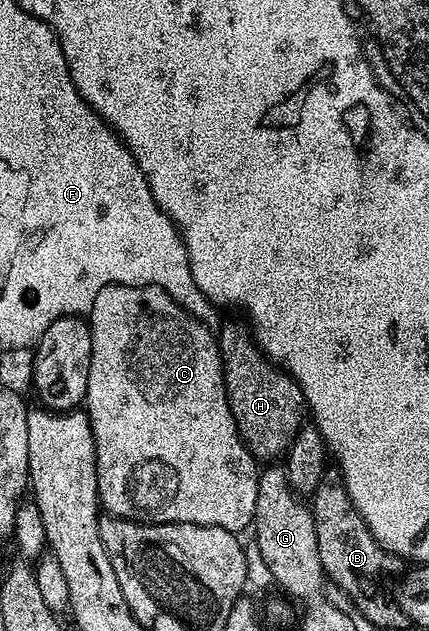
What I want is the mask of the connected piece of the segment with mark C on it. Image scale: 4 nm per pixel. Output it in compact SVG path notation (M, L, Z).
M109 284L95 298L93 308L87 314L87 323L91 330L91 370L87 378L87 394L85 395L84 411L89 414L93 441L95 442L95 454L97 455L97 498L100 507L110 516L117 516L120 520L136 520L139 524L206 524L207 526L219 526L228 532L244 533L253 523L255 514L255 498L257 497L257 477L259 475L258 461L247 450L247 446L241 441L239 430L235 426L235 418L231 414L231 406L227 402L227 390L225 389L225 366L221 362L221 345L218 337L209 333L209 328L201 320L192 316L188 307L176 304L162 288L153 284Z

